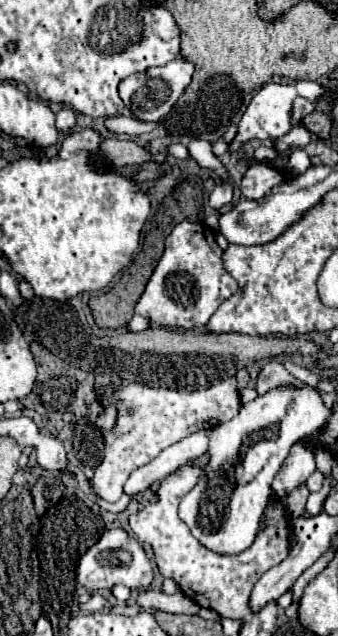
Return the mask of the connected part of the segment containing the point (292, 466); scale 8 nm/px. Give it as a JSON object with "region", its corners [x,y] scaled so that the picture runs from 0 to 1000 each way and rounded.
{"region":[[[873,698],[849,717],[849,726],[831,733],[825,745],[808,755],[802,777],[825,786],[843,786],[908,748],[932,739],[932,717],[926,708],[902,698]]]}

